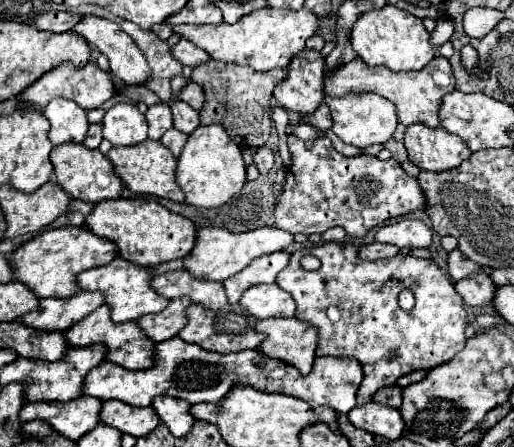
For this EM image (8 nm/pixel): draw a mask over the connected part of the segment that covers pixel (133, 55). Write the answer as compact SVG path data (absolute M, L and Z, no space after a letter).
M85 16L77 26L75 26L75 32L81 34L91 46L99 48L101 54L105 54L109 58L109 68L111 68L111 74L129 84L129 86L139 86L143 82L147 82L151 78L151 70L147 66L147 60L143 56L143 52L139 50L139 46L131 40L129 34L125 34L121 30L119 24L111 22L111 20L105 20L105 18L95 18L95 16Z

